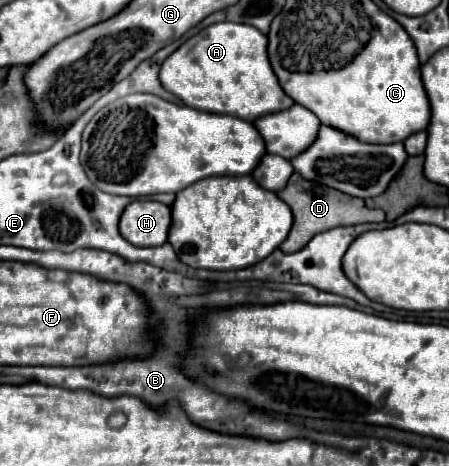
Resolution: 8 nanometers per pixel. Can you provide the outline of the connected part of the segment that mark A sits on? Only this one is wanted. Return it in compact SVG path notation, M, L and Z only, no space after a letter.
M234 22L212 24L188 38L164 60L160 82L190 108L212 114L230 114L246 122L254 122L266 114L294 106L294 100L274 78L266 46L268 38L260 30L254 30L254 26Z

